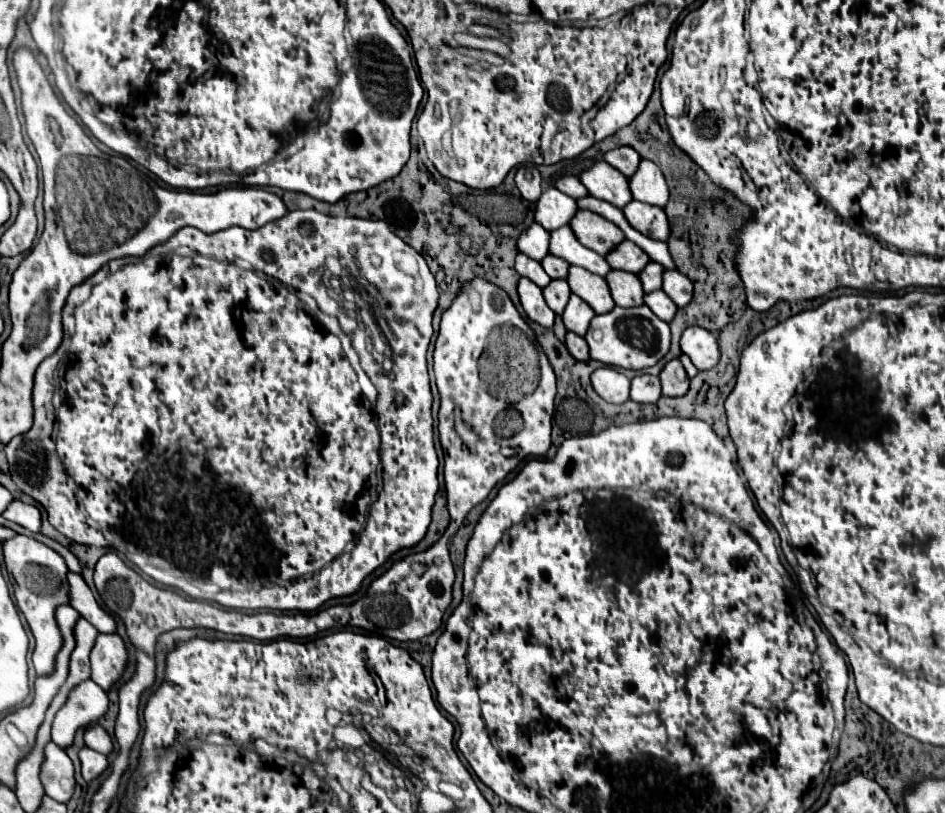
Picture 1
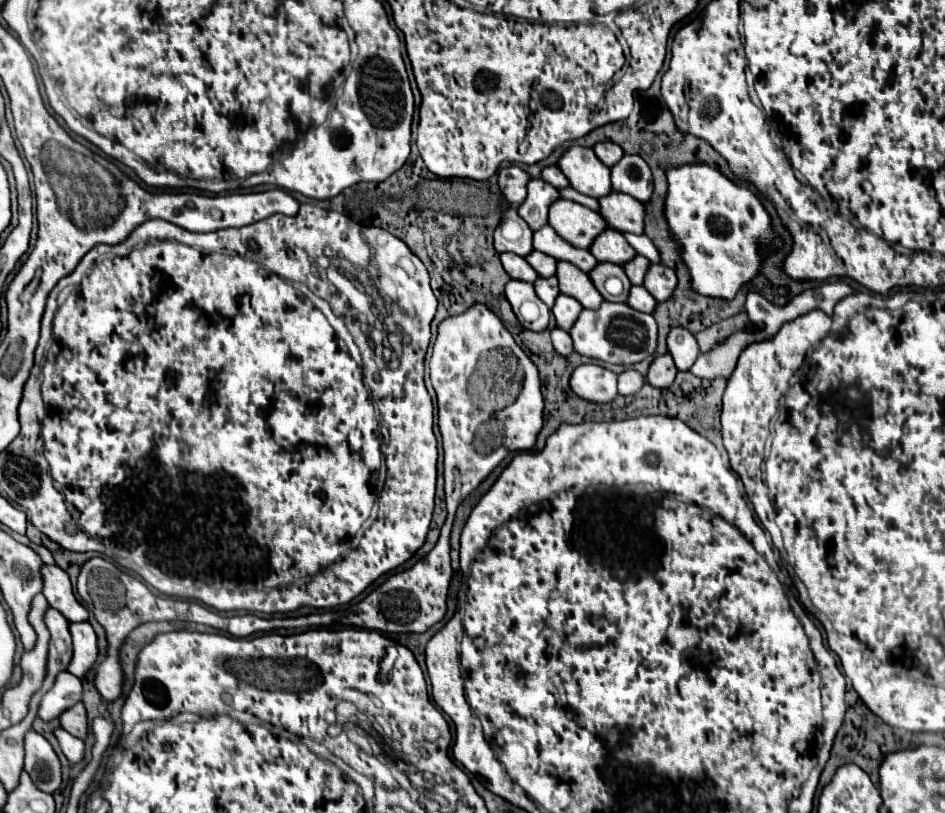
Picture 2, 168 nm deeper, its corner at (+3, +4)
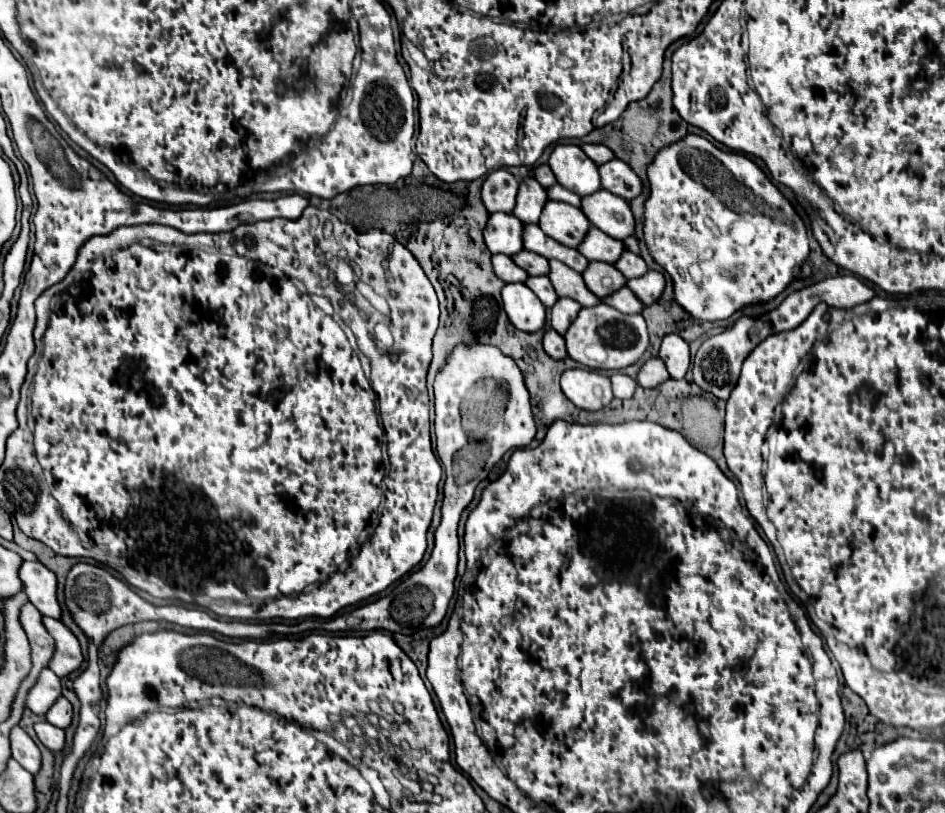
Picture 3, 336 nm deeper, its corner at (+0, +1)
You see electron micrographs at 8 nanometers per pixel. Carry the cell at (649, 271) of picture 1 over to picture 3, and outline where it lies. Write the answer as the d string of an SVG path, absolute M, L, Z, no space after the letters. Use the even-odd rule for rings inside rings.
M627 248L623 250L621 258L619 258L613 266L615 266L625 278L639 278L639 276L643 276L643 274L647 272L647 264L643 262L643 258L637 256L637 254L633 254L633 252L629 252Z

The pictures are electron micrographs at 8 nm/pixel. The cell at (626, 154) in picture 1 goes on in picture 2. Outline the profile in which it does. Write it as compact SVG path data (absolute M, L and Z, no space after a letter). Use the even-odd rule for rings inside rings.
M598 143L598 145L594 145L594 153L608 167L614 167L624 157L622 147L616 143Z

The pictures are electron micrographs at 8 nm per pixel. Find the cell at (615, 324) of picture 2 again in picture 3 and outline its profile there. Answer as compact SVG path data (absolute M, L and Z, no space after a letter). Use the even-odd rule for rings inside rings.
M597 304L593 308L581 308L579 316L573 320L565 332L567 356L579 364L599 370L621 370L637 362L649 346L647 324L641 314L621 314L607 304Z

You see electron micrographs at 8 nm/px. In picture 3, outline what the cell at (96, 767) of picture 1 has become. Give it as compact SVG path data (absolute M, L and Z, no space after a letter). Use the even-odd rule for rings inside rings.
M37 722L35 724L35 734L41 740L43 746L47 746L51 752L59 752L65 742L65 734L61 728L49 724L49 722Z

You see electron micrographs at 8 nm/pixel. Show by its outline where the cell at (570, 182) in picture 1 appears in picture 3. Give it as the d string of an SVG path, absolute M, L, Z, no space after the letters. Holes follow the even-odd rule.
M543 164L543 166L537 166L535 168L535 174L533 174L533 178L543 186L543 188L549 188L549 186L553 186L553 182L557 184L557 180L555 180L555 176L553 176L553 172L551 172L551 168L547 166L547 164Z

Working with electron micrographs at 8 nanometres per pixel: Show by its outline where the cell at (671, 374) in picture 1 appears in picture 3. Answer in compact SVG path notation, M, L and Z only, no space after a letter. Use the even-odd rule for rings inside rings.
M649 358L637 374L637 384L641 388L655 388L665 380L669 380L669 372L661 358Z

